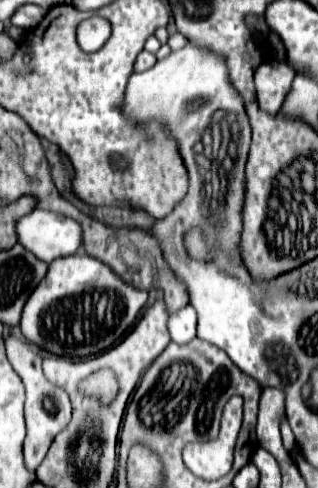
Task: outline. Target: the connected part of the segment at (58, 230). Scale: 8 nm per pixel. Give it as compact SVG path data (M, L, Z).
M32 210L18 222L16 232L18 242L48 264L82 248L82 226L74 218L50 210Z

